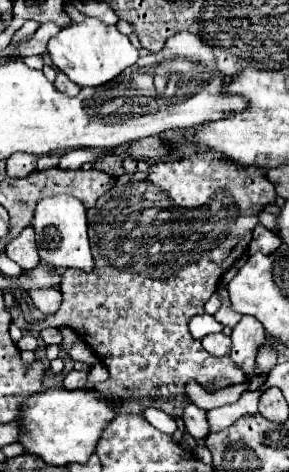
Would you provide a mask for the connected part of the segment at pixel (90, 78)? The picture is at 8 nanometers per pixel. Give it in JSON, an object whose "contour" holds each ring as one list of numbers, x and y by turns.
{"contour":[[86,18,82,24,70,24,64,28,56,38,48,42,48,54,54,66,70,76,70,80,80,88,102,86,138,60,138,50,130,44,128,36,120,34,116,26,108,26,98,18]]}

